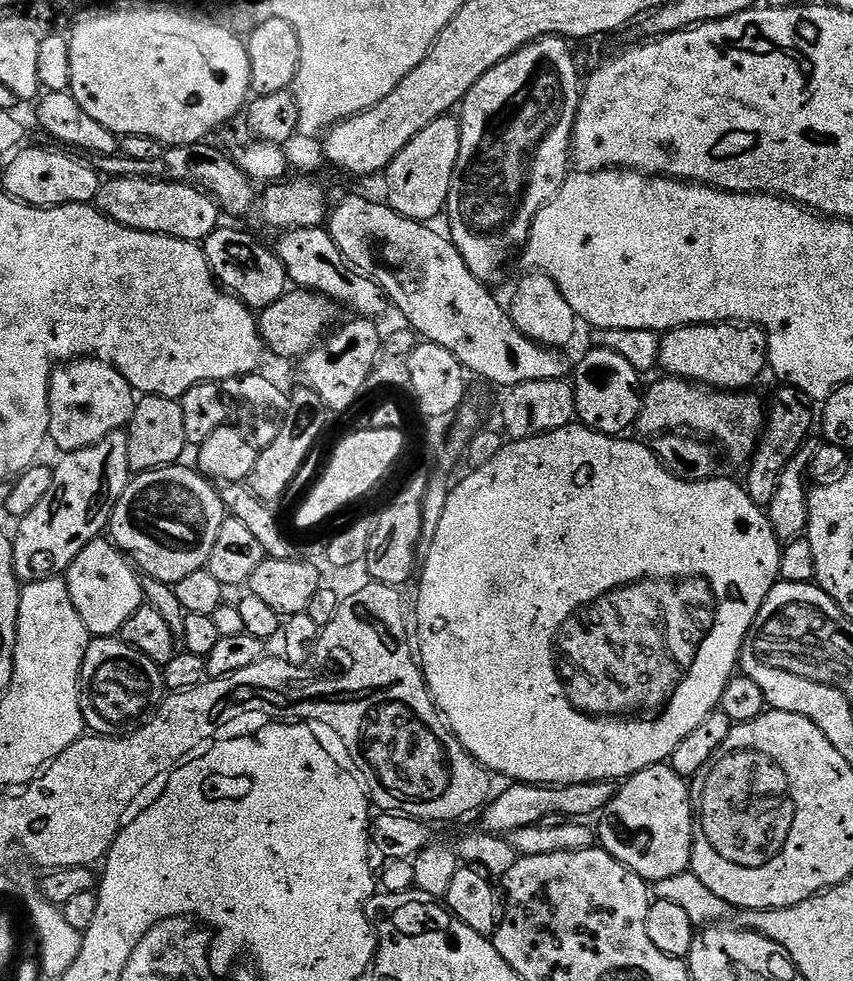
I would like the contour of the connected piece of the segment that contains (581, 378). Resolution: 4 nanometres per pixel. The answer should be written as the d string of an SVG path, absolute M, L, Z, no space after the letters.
M599 346L593 348L593 352L586 353L584 361L574 368L576 415L579 423L586 428L607 436L620 436L640 419L642 376L634 370L634 366L630 366L630 362L626 362L626 358L622 358L622 354L614 354Z

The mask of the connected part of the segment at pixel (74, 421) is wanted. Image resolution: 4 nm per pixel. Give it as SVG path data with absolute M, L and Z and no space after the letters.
M77 358L53 367L48 387L48 440L56 443L61 453L77 452L102 442L112 432L127 429L136 409L137 393L120 371L95 358Z

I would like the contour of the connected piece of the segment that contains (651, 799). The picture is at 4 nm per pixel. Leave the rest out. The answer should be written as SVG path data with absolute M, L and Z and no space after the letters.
M667 763L655 764L638 774L628 777L617 787L614 798L599 813L598 844L618 862L622 862L634 874L643 880L655 882L674 878L689 871L692 862L692 833L694 831L694 813L692 811L692 793L685 777L677 774Z

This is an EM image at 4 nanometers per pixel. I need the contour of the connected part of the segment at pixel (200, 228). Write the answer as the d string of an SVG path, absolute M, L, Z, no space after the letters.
M135 176L105 179L94 204L105 216L122 226L159 236L173 236L175 240L203 242L222 219L219 204L206 192L200 192L188 184L141 180Z

